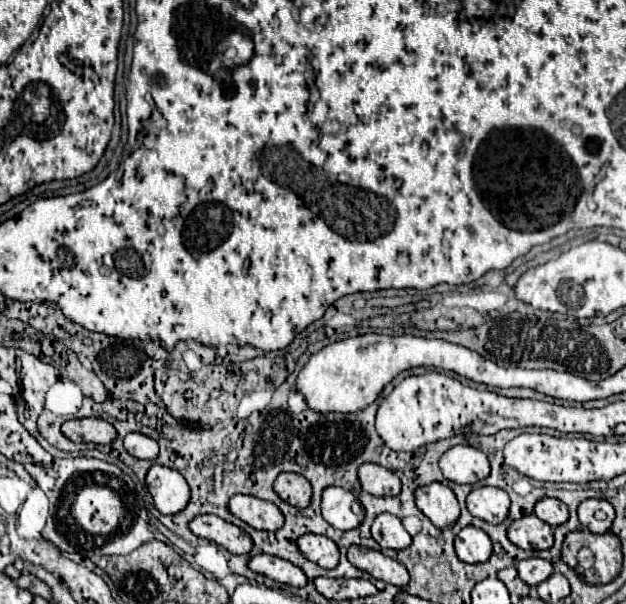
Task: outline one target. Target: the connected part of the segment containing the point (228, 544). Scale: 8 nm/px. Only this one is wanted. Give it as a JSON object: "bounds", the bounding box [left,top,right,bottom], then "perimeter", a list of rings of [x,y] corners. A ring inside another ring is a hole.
{"bounds":[189,514,253,556],"perimeter":[[[213,514],[195,516],[189,522],[189,528],[195,536],[215,542],[215,544],[223,546],[225,550],[229,550],[231,554],[239,554],[239,556],[249,554],[253,548],[253,540],[245,530],[241,530],[239,526],[225,522],[223,518],[213,516]]]}

